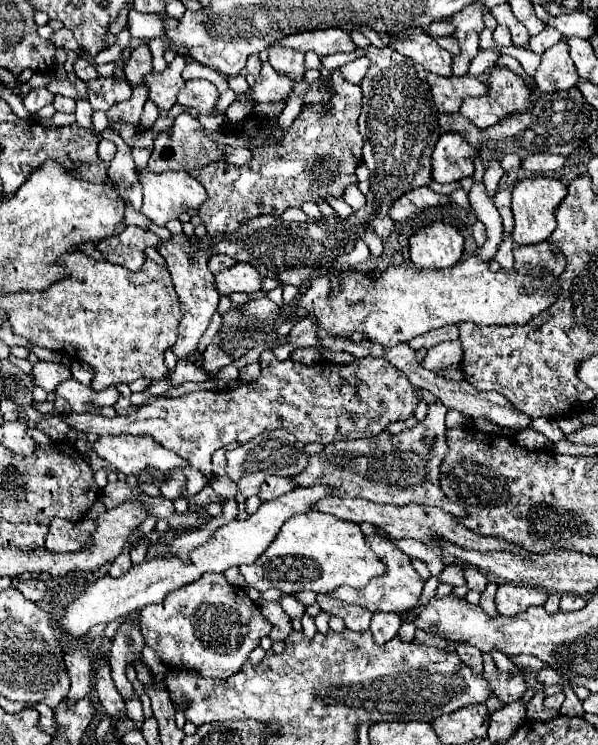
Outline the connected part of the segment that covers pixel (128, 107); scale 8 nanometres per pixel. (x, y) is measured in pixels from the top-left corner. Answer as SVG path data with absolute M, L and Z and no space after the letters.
M134 85L134 91L132 91L130 101L118 103L118 105L114 105L114 107L108 109L108 113L106 113L106 117L108 117L108 131L118 133L118 131L114 129L114 125L116 125L118 121L138 125L146 99L148 99L148 89L146 89L144 85Z

